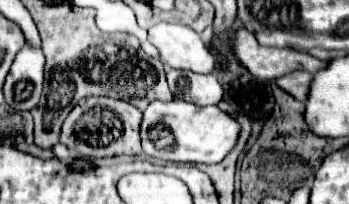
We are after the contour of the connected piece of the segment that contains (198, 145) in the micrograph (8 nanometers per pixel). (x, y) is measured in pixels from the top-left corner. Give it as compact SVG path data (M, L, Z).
M153 101L143 113L141 141L143 151L151 157L163 157L163 161L175 163L221 163L231 149L237 145L241 135L241 125L235 117L221 111L217 105L199 107L187 101Z

